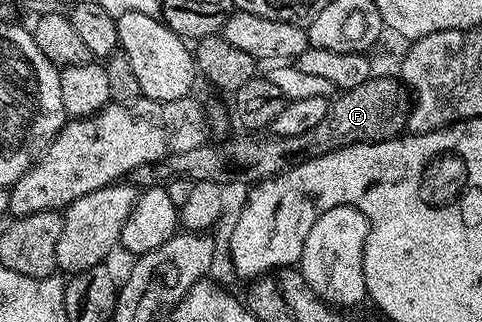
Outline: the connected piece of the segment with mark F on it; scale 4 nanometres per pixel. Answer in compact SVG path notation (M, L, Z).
M372 75L368 81L361 83L361 87L342 90L328 104L325 119L321 119L321 123L317 123L313 131L305 131L292 137L270 135L264 141L258 141L255 138L258 136L255 135L228 136L228 141L223 146L204 143L201 147L193 147L193 151L181 151L181 155L169 155L160 161L145 163L129 174L130 184L145 190L152 185L166 186L173 180L216 181L224 187L230 186L230 181L235 181L238 177L244 177L251 183L270 181L277 174L292 169L294 165L305 165L309 159L320 157L334 149L400 136L407 129L411 103L407 86L402 80L392 77Z

